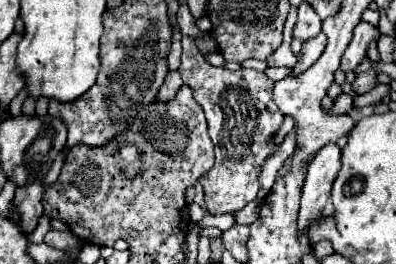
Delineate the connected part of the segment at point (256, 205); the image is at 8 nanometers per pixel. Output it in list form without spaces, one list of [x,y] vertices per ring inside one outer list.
[[[256,198],[243,207],[241,211],[233,213],[233,217],[235,217],[235,221],[241,223],[241,225],[251,225],[253,221],[259,217],[262,206],[263,200]]]

